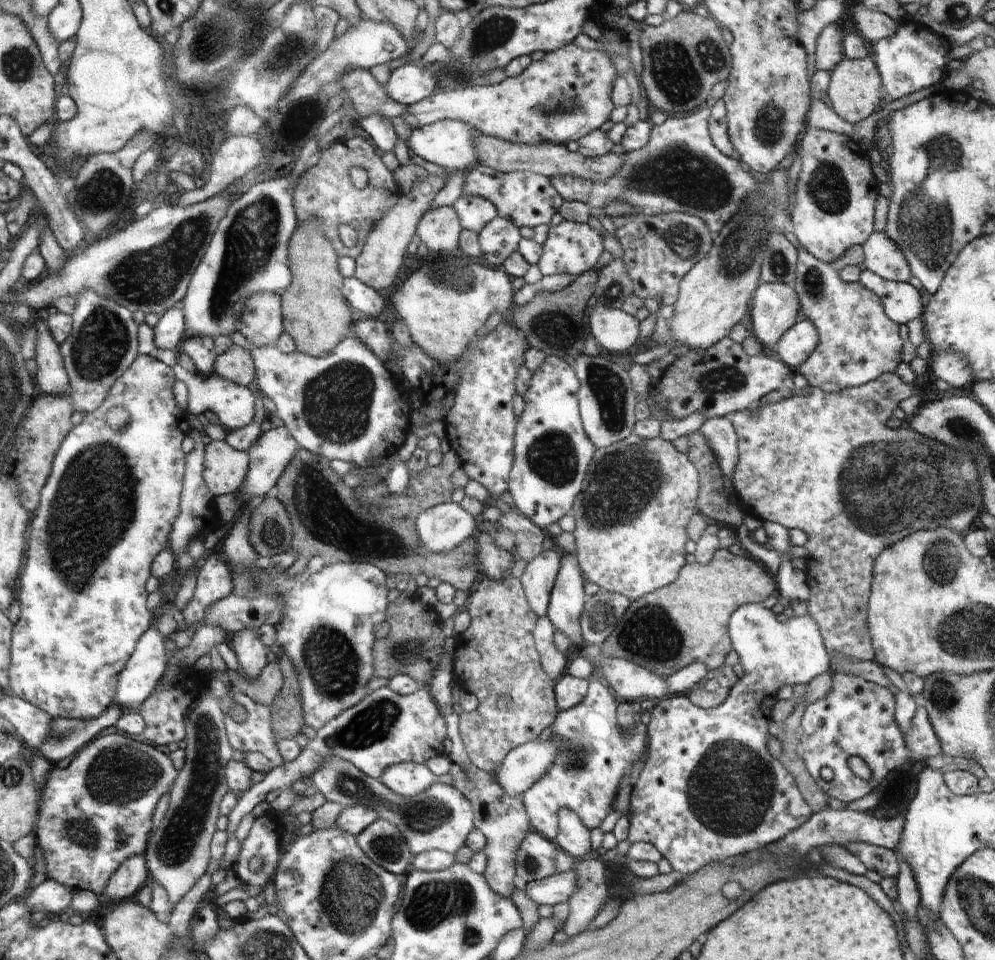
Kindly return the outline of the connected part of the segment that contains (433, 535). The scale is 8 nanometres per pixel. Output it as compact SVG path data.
M454 502L429 507L416 518L418 538L434 554L448 554L474 536L476 519Z

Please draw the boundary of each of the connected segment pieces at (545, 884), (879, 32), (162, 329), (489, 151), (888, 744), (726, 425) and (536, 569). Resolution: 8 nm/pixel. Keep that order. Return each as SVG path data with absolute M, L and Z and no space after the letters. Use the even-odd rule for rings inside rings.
M572 869L568 872L552 874L548 878L523 883L523 889L526 896L537 905L550 904L557 908L572 896L576 880L578 880L578 876Z
M862 3L853 6L852 16L854 16L859 32L874 44L884 38L893 37L898 28L898 22L890 16L883 12L870 10Z
M171 308L160 322L156 325L158 348L163 350L174 350L179 353L182 344L188 336L188 322L184 310Z
M476 136L479 143L480 165L486 165L503 173L514 171L532 171L536 174L552 178L552 176L578 176L588 180L608 180L612 178L622 164L626 162L626 153L605 154L599 157L585 157L580 152L568 151L565 145L554 142L540 142L540 144L518 144L506 142L496 136Z
M833 674L830 694L806 707L801 718L799 741L801 742L801 756L810 776L816 780L816 784L828 794L829 798L842 800L846 804L862 800L864 796L874 793L874 790L883 783L884 776L890 770L894 770L896 766L904 764L910 756L908 748L904 746L902 731L896 724L896 718L894 718L894 696L892 696L892 692L888 688L860 678L858 674ZM852 757L858 757L866 763L872 773L870 779L861 779L855 775L848 763L848 760ZM822 768L830 768L834 772L832 780L822 779L820 775Z
M725 416L712 417L699 430L715 452L724 476L732 479L739 458L739 436L734 424Z
M556 550L542 551L536 558L528 561L527 570L523 573L522 584L528 602L539 617L546 616L551 604L551 593L558 580L559 569L563 559Z

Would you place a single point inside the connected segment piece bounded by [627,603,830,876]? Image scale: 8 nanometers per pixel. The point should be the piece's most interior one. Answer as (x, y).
(709, 790)

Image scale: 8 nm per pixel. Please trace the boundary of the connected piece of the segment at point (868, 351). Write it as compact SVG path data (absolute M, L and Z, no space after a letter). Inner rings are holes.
M804 247L798 250L794 289L802 304L801 317L814 323L818 344L799 366L809 386L829 393L867 385L884 373L894 373L902 364L903 337L889 319L879 295L860 283L844 282L831 264L812 256Z

